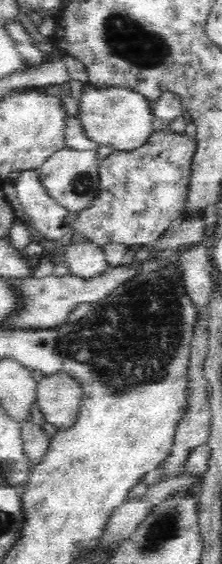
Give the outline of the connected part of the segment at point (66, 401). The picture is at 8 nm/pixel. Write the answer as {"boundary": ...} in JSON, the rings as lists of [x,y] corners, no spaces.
{"boundary":[[[56,370],[51,374],[45,374],[36,386],[36,404],[43,413],[43,419],[53,424],[57,429],[63,430],[70,427],[77,418],[80,403],[82,403],[84,391],[80,380],[66,370]]]}

